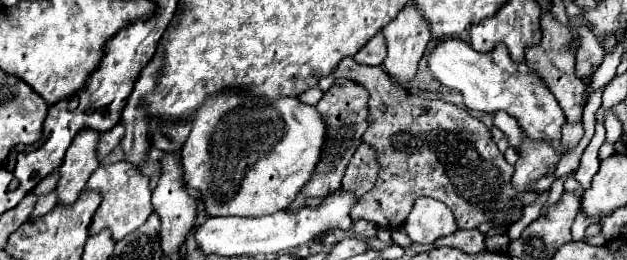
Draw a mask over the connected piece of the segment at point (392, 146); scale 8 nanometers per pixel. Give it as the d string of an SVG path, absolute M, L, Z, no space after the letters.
M351 57L343 59L333 75L351 79L369 91L369 127L363 133L363 141L371 143L379 163L375 187L353 207L353 221L365 219L377 227L395 231L403 227L415 199L433 197L455 213L459 229L477 229L481 223L493 221L511 199L517 197L524 206L537 199L537 193L521 195L511 185L513 167L493 143L489 129L471 117L467 109L409 95L401 87L395 87L381 67L363 67Z

